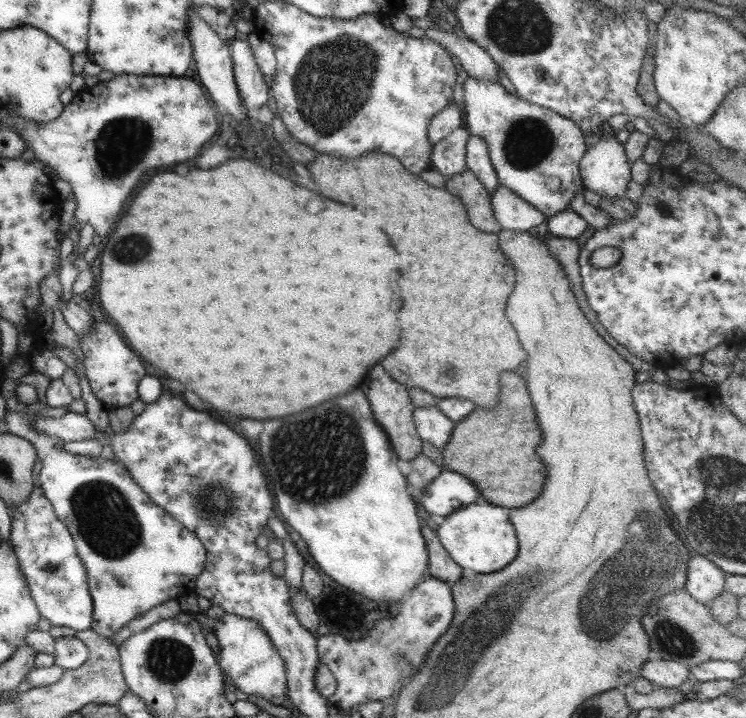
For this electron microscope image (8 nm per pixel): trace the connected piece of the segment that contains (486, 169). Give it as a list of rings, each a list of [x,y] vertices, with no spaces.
[[[470,135],[466,145],[466,166],[492,194],[500,186],[496,170],[494,170],[488,145],[479,136]]]

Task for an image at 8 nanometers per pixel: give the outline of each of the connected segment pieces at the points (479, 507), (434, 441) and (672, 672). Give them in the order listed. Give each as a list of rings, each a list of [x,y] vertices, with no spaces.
[[[480,500],[446,517],[437,528],[437,535],[458,566],[478,574],[491,574],[508,566],[519,551],[517,532],[510,524],[509,513],[508,508]]]
[[[435,405],[417,408],[414,411],[414,424],[418,437],[432,444],[436,449],[444,450],[455,427],[445,414]]]
[[[654,656],[642,667],[641,675],[655,686],[664,688],[679,688],[683,682],[692,678],[689,667]]]

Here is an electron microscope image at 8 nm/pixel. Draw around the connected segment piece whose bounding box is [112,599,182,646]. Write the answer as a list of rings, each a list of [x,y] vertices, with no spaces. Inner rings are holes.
[[[170,599],[166,602],[160,603],[158,606],[151,608],[148,612],[141,614],[134,620],[131,620],[124,628],[121,628],[114,636],[112,644],[118,646],[123,643],[129,636],[142,632],[146,628],[150,628],[153,624],[161,620],[168,620],[181,614],[179,600]]]

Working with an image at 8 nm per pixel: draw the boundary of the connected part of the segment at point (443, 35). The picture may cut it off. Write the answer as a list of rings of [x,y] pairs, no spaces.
[[[434,19],[434,24],[425,31],[426,37],[452,54],[456,62],[460,62],[470,77],[480,80],[498,81],[497,64],[494,59],[473,40],[459,33],[442,30],[443,22]]]

